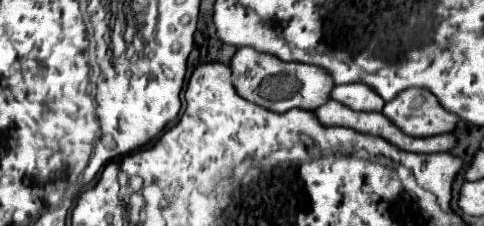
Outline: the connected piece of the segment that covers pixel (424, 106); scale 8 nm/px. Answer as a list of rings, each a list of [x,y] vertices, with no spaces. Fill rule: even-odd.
[[[406,89],[400,97],[386,103],[382,113],[410,137],[450,133],[458,123],[458,117],[444,111],[438,99],[424,89]]]

